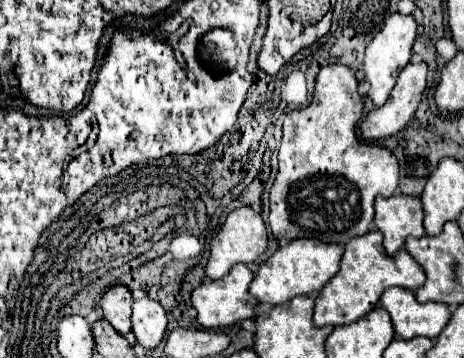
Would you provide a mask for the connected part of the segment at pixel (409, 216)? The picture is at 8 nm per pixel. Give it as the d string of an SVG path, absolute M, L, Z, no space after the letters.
M396 194L390 198L376 196L376 226L384 234L384 248L388 254L396 254L408 236L424 236L424 208L416 196Z

